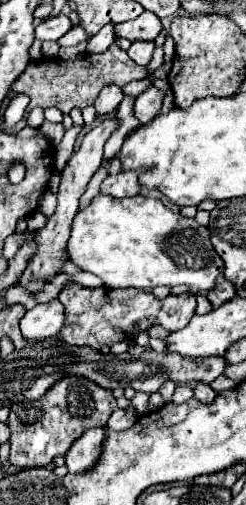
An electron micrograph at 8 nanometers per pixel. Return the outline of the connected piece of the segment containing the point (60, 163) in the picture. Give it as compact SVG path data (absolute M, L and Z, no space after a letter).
M78 127L68 129L68 131L66 131L66 135L64 135L64 139L56 145L56 153L54 153L54 167L56 167L58 171L62 171L62 169L64 169L64 165L66 165L66 161L70 159L70 155L72 155L72 147L74 147L74 141L76 141L78 133L80 133L80 129L78 129Z

